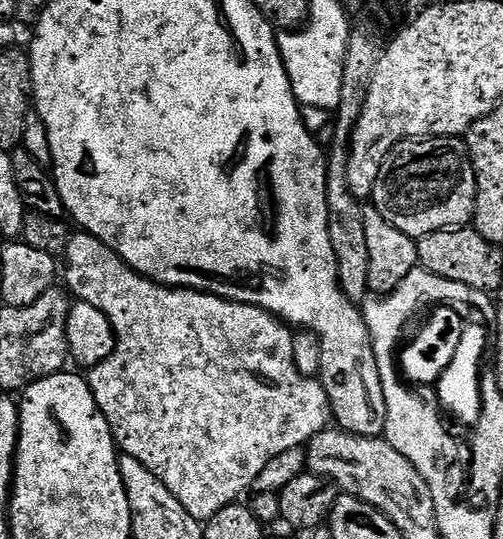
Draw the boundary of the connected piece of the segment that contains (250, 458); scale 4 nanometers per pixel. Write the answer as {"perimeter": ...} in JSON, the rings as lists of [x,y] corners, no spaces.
{"perimeter":[[[74,232],[70,235],[64,255],[64,282],[65,278],[65,289],[77,301],[93,304],[95,308],[100,308],[100,312],[104,312],[104,316],[108,316],[118,341],[112,356],[108,356],[108,360],[89,371],[88,381],[92,396],[114,433],[119,451],[140,460],[140,464],[144,464],[144,468],[148,468],[148,472],[152,472],[152,476],[156,476],[156,480],[160,480],[164,488],[168,488],[168,492],[172,492],[172,496],[176,496],[176,500],[180,500],[180,504],[184,504],[186,511],[194,518],[208,520],[216,516],[220,508],[235,505],[241,499],[238,497],[246,489],[249,491],[253,487],[254,481],[270,460],[288,449],[305,447],[310,439],[331,425],[332,407],[328,392],[318,378],[304,376],[294,363],[295,331],[281,318],[268,313],[264,308],[243,302],[230,302],[226,298],[205,294],[199,290],[185,290],[183,286],[164,286],[161,282],[153,282],[152,279],[137,274],[115,250],[108,248],[108,244],[85,232]]]}

